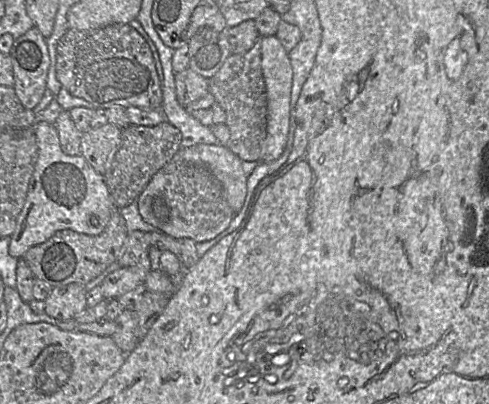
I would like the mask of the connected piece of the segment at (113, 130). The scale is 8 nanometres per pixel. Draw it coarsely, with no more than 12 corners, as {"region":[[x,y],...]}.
{"region":[[111,123],[82,135],[81,155],[104,175],[120,148]]}

